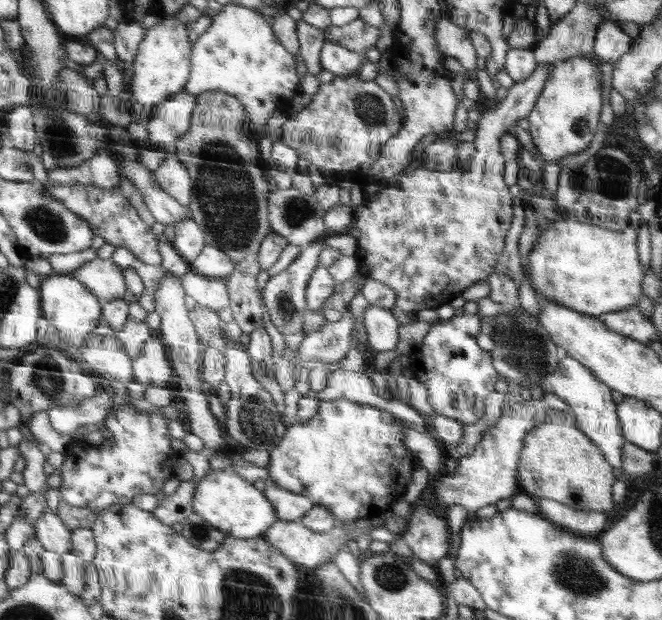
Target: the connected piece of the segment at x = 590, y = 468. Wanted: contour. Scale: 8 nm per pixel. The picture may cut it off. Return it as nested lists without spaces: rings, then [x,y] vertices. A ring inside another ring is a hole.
[[[544,422],[532,429],[526,435],[517,463],[518,484],[530,497],[551,499],[583,511],[604,511],[614,506],[612,488],[616,472],[600,448],[574,426]]]

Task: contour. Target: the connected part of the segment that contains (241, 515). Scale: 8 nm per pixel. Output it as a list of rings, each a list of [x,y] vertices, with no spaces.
[[[229,469],[210,470],[202,477],[195,486],[192,510],[220,532],[242,539],[263,536],[278,519],[266,496]]]

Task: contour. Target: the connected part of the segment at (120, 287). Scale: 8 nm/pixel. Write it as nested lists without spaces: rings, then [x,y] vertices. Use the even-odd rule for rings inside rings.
[[[99,259],[83,264],[70,276],[79,279],[92,294],[100,299],[122,299],[127,286],[123,270],[112,259]]]

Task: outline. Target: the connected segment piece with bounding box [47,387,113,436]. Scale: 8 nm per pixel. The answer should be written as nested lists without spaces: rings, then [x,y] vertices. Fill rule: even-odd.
[[[97,387],[95,394],[74,407],[52,407],[47,410],[50,426],[58,434],[72,436],[79,426],[94,426],[104,421],[111,410],[113,394]]]

